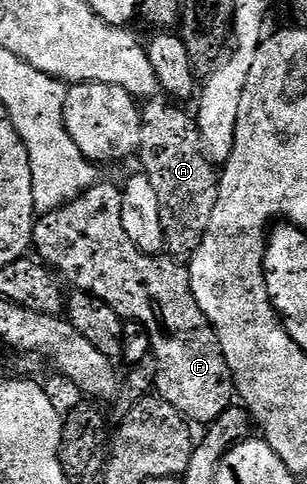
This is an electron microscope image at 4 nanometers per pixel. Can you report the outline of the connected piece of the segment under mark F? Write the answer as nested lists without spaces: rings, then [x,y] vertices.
[[[97,183],[91,185],[81,197],[76,197],[72,201],[67,201],[60,209],[53,209],[45,212],[43,215],[37,216],[36,223],[32,227],[32,249],[35,256],[39,258],[48,269],[55,271],[61,278],[65,277],[73,286],[73,290],[87,294],[91,298],[101,300],[102,303],[108,304],[113,308],[114,312],[120,316],[124,321],[136,321],[148,333],[148,338],[152,344],[151,356],[156,358],[156,388],[155,392],[166,403],[170,403],[179,411],[184,418],[189,422],[195,423],[197,421],[200,427],[207,427],[211,425],[214,419],[218,419],[218,415],[222,415],[222,411],[233,408],[234,405],[234,382],[232,373],[228,370],[226,363],[226,355],[220,346],[220,340],[210,322],[206,319],[206,315],[202,315],[202,307],[198,307],[198,299],[194,299],[194,291],[190,287],[190,275],[187,268],[179,260],[173,259],[167,255],[153,255],[151,253],[144,253],[134,243],[130,243],[130,239],[126,235],[126,231],[122,227],[122,189],[117,185],[103,185]]]

